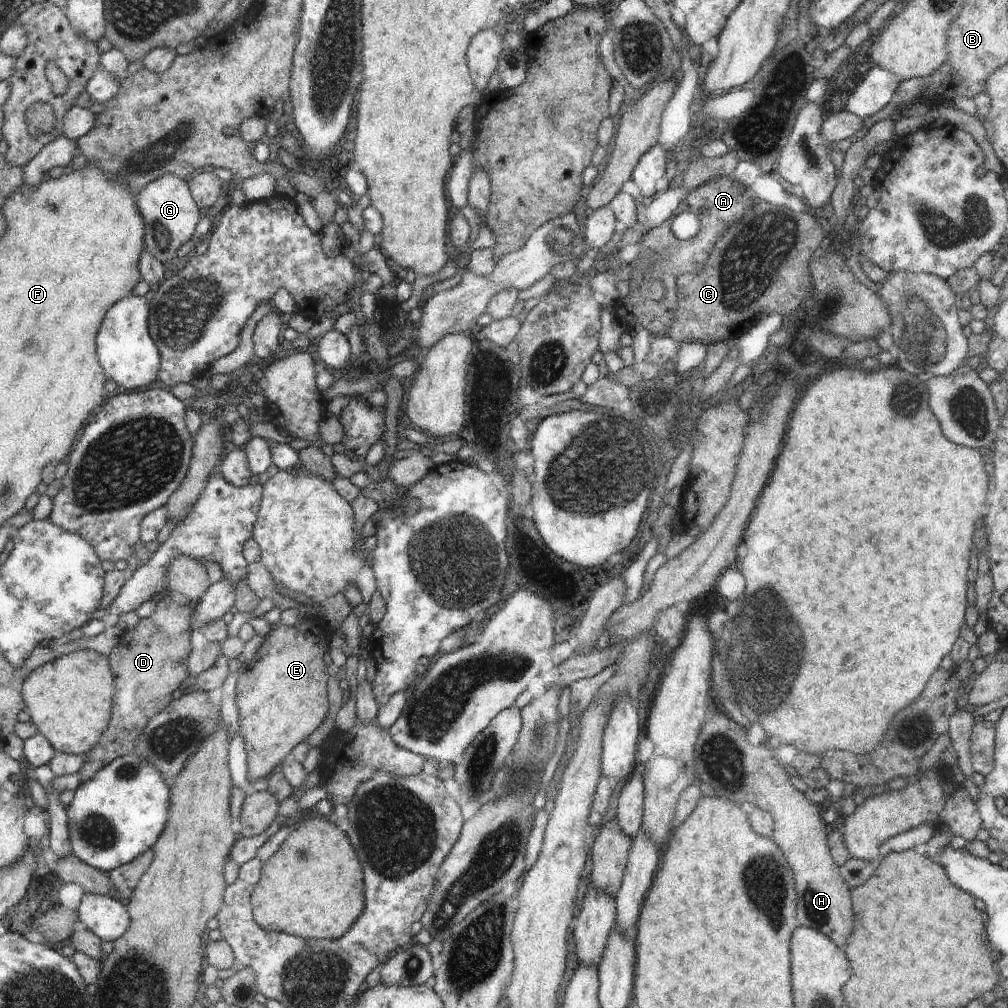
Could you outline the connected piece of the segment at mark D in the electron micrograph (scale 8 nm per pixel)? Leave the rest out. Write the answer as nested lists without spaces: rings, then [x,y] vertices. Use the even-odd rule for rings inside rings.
[[[172,596],[165,598],[156,605],[156,610],[152,616],[147,619],[141,619],[136,629],[126,630],[120,637],[116,648],[107,656],[109,665],[114,677],[115,691],[112,699],[111,717],[108,721],[108,726],[100,735],[98,742],[92,750],[89,750],[85,755],[85,761],[78,771],[81,784],[92,780],[92,777],[107,764],[110,764],[118,757],[126,756],[128,753],[137,750],[137,740],[144,732],[144,727],[147,722],[156,716],[160,711],[163,711],[168,703],[173,699],[172,692],[180,689],[180,684],[189,675],[187,673],[187,658],[192,649],[190,646],[191,614],[193,613],[194,605],[178,606],[173,601]]]

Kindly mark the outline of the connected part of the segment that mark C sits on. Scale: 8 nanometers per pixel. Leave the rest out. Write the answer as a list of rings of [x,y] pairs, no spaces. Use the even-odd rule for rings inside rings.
[[[758,200],[736,224],[732,224],[718,238],[710,256],[698,274],[686,273],[676,279],[677,292],[674,297],[676,311],[673,322],[665,334],[677,343],[696,341],[706,346],[716,342],[739,338],[764,316],[780,313],[786,316],[798,308],[811,280],[810,259],[816,254],[823,238],[823,230],[818,221],[806,209],[797,213],[784,206],[773,205]]]

